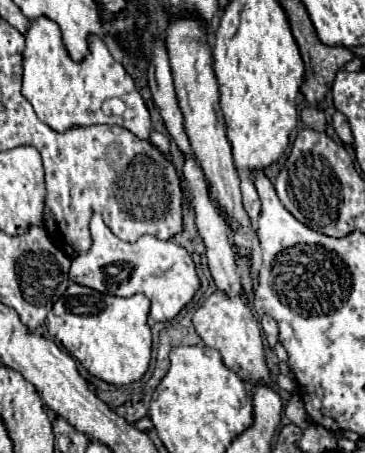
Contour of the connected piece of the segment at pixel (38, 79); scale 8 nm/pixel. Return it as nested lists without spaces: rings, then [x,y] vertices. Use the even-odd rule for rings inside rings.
[[[47,17],[31,21],[23,51],[23,97],[33,105],[37,117],[55,131],[75,125],[111,123],[129,129],[139,139],[149,139],[149,111],[137,93],[133,79],[117,63],[103,39],[89,35],[89,53],[83,61],[73,61],[61,41],[59,25]]]

